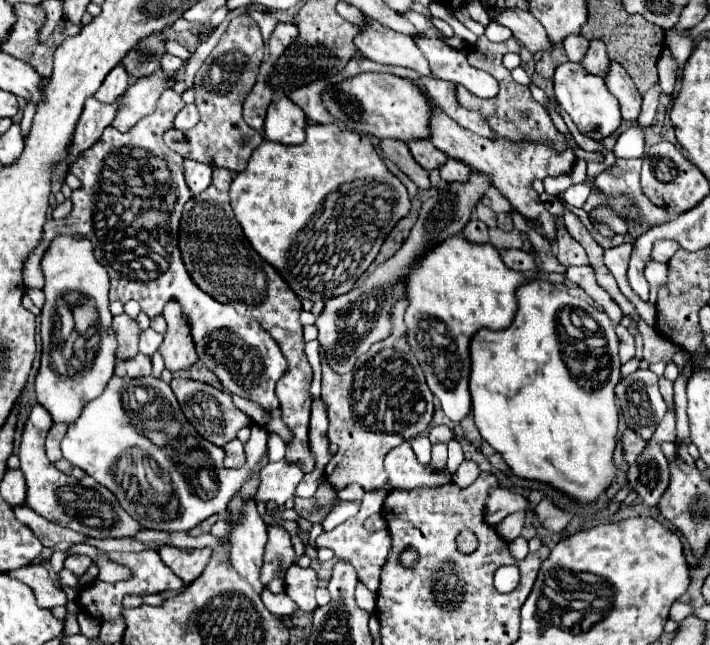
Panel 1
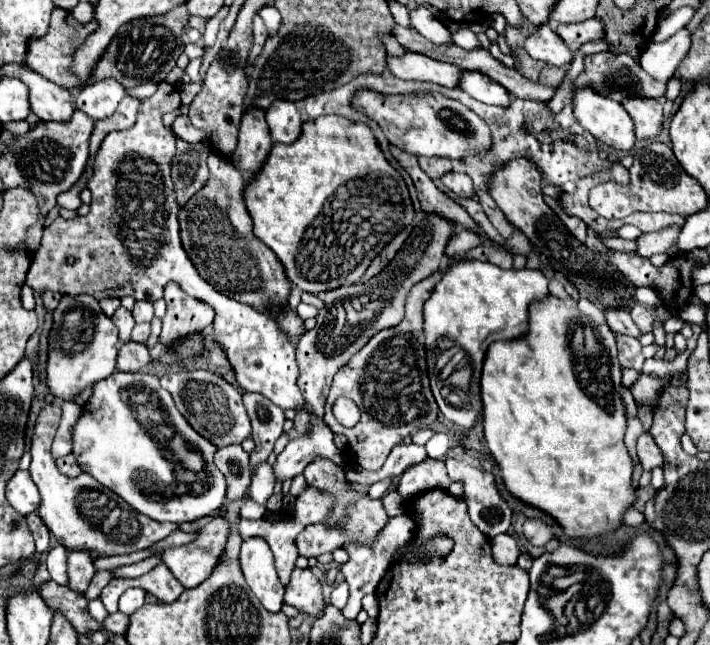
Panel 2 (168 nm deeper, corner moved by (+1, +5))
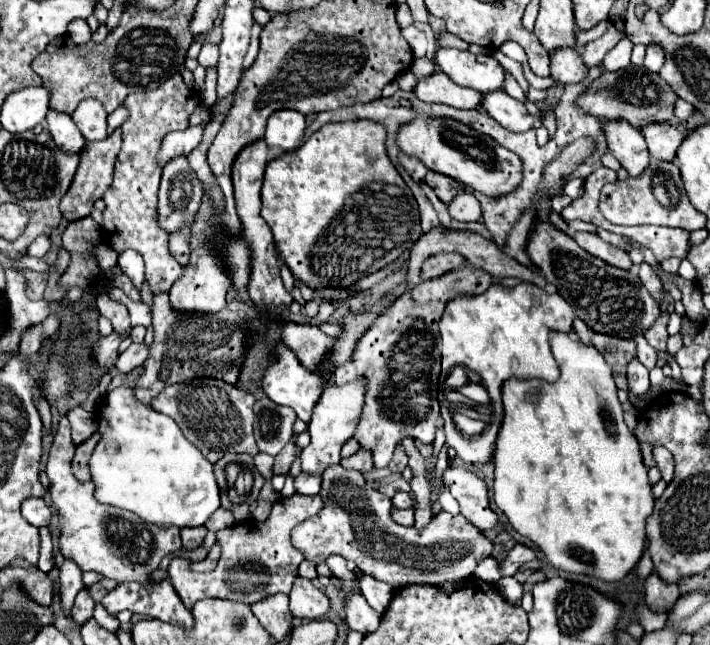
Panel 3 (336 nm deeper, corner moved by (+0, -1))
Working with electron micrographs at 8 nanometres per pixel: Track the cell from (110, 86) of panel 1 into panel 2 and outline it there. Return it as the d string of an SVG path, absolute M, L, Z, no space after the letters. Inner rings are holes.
M106 78L82 88L76 94L76 108L86 112L94 120L102 120L116 110L118 102L124 96L126 96L126 88L118 80Z

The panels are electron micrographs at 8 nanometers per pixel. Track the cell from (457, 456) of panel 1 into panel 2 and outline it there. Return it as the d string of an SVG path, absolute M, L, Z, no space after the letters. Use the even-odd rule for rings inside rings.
M448 458L444 460L446 468L448 468L448 474L454 482L464 482L464 500L468 504L468 514L472 518L472 522L488 536L488 538L494 538L502 532L508 532L510 528L510 520L512 520L512 510L508 506L508 502L500 496L498 488L496 488L496 482L494 482L494 476L490 472L482 472L482 470L476 470L456 458Z

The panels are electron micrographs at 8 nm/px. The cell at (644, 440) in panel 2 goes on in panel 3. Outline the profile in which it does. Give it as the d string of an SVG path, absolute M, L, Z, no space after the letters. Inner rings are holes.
M653 448L653 456L655 456L655 462L663 474L663 480L669 484L673 480L673 458L671 458L671 454L665 448Z

